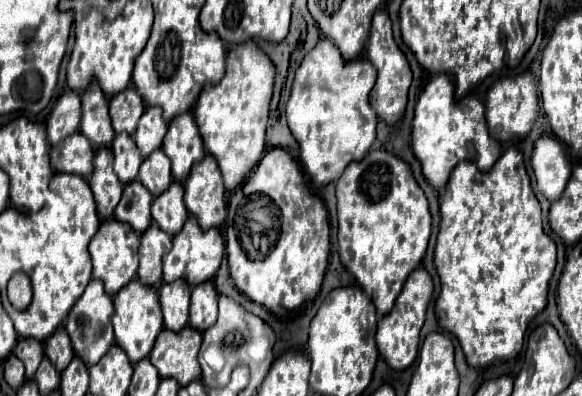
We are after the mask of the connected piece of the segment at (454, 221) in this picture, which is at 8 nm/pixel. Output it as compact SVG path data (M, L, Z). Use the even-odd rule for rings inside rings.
M509 146L489 172L479 172L473 160L465 160L453 170L441 196L441 226L435 246L441 294L435 314L439 326L457 336L471 366L487 366L519 354L529 322L547 306L547 288L555 270L555 258L555 242L543 232L541 206L531 190L519 148Z

